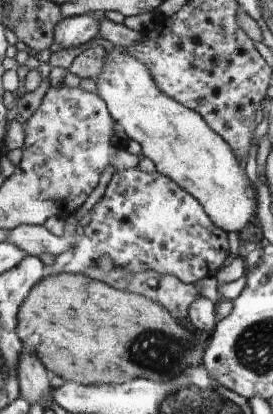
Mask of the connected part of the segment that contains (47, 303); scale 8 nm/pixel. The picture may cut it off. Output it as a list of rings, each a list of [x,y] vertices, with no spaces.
[[[62,272],[48,273],[34,287],[19,309],[20,339],[26,345],[26,337],[39,335],[42,341],[32,351],[53,373],[68,382],[90,384],[124,383],[136,377],[148,377],[158,381],[158,359],[160,359],[160,379],[168,381],[174,375],[198,362],[204,362],[205,351],[210,345],[213,332],[198,331],[182,325],[167,307],[149,297],[114,289],[102,280],[94,280],[84,274]]]

